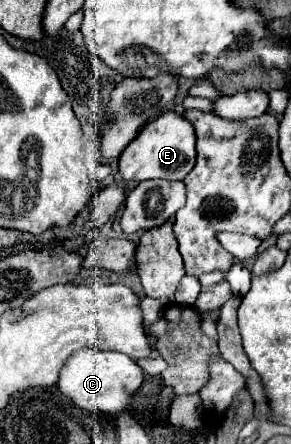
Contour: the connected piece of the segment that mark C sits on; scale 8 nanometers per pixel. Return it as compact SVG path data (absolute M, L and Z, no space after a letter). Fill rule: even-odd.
M88 347L74 353L64 363L64 369L60 371L58 379L58 389L82 409L116 415L130 405L132 395L140 389L142 383L144 383L144 371L138 367L138 363L132 357L116 351L98 351Z

